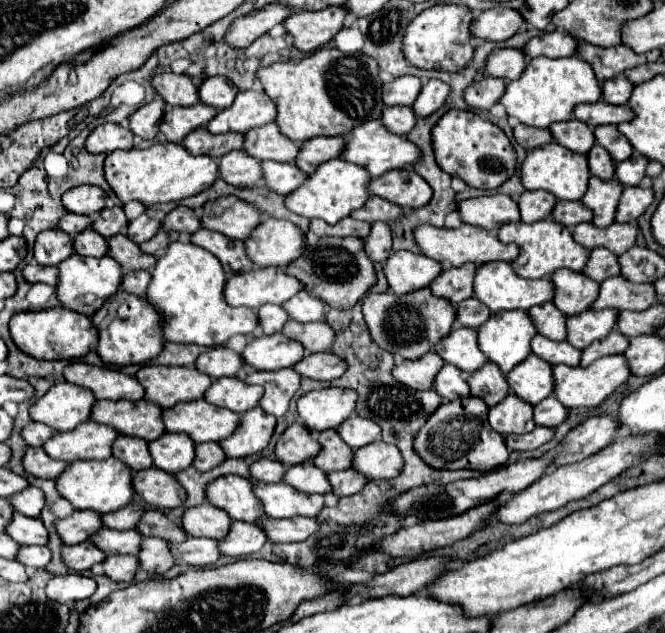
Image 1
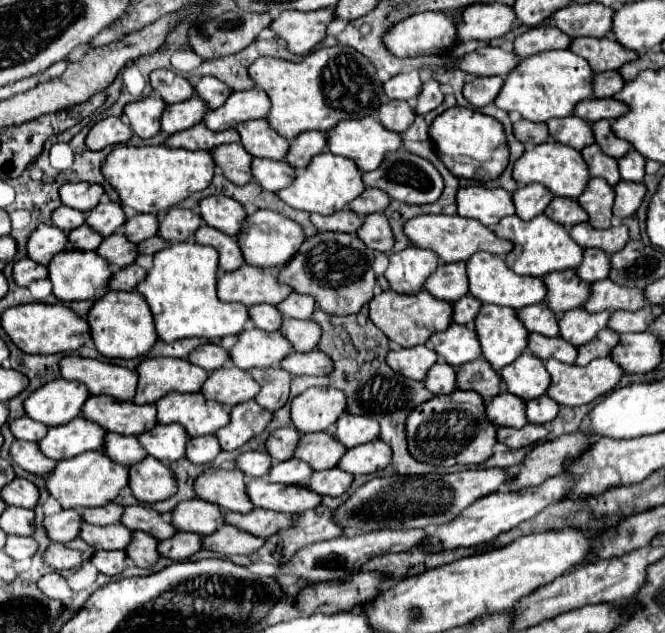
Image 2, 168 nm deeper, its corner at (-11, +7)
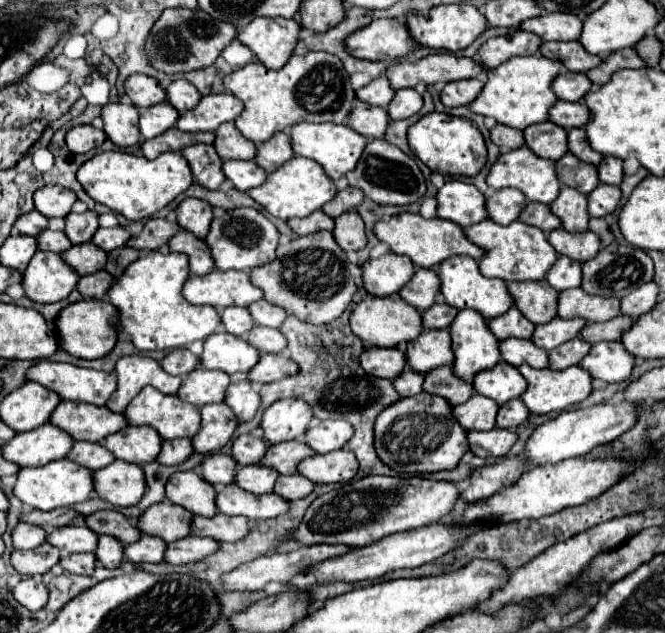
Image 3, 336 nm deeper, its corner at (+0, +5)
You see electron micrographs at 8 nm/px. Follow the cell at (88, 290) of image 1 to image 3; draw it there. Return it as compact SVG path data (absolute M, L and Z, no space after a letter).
M36 251L22 273L22 289L36 303L56 303L66 299L78 283L78 273L70 269L58 253Z

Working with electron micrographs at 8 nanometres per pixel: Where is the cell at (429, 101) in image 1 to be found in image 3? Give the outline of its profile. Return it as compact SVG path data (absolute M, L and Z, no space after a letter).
M400 89L394 93L394 99L388 105L388 117L392 121L408 119L416 115L422 107L422 97L416 93L416 89Z

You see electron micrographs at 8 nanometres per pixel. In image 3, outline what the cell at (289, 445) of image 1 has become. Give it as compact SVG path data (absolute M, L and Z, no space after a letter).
M240 435L232 441L232 459L238 465L256 465L264 451L266 443L258 435Z

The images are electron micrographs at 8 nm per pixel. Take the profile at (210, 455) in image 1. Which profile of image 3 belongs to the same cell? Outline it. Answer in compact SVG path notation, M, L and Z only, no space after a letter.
M170 439L162 441L162 451L156 457L160 465L180 465L194 453L190 439Z

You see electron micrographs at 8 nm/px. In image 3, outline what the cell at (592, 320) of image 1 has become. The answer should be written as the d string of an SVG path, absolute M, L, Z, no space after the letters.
M554 317L552 321L548 321L544 325L536 325L530 341L534 345L540 345L546 351L552 351L552 349L560 347L562 343L578 337L584 323L586 323L584 319L560 319L560 317Z

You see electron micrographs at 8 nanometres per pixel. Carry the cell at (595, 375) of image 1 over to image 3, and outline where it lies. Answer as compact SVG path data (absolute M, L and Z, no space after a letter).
M522 365L518 369L522 377L528 381L528 389L520 397L530 415L546 415L552 411L564 411L570 405L576 405L584 401L592 393L592 377L588 371L580 369L578 365L568 367L564 371L552 371L552 369L532 369L528 365Z

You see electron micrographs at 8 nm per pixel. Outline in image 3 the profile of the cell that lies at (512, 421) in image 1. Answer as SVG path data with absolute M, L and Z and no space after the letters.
M478 393L472 395L472 399L468 399L462 405L456 405L452 409L452 413L456 415L456 421L466 429L476 429L476 431L488 431L496 427L496 413L498 413L498 405L488 399L482 397Z

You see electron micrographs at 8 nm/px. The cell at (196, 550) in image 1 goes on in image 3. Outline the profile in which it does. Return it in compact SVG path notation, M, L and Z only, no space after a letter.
M142 535L136 543L124 545L124 557L130 563L160 563L166 551L166 543L156 537Z

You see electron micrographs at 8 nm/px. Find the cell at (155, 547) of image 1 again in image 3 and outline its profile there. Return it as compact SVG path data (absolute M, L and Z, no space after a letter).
M100 535L96 547L96 559L102 563L102 567L116 569L124 561L124 545L118 539Z

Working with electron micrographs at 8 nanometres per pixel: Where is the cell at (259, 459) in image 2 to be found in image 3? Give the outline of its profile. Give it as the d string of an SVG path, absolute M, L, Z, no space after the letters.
M210 453L200 463L200 475L208 483L232 483L236 471L236 461L230 455Z

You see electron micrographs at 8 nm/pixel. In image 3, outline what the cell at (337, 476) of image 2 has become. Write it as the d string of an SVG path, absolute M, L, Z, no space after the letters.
M290 475L290 477L278 477L274 493L284 499L296 501L296 499L302 499L304 495L308 495L314 487L316 487L316 483L310 483L302 475Z

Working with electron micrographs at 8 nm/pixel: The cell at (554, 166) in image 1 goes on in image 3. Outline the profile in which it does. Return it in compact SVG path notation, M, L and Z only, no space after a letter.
M520 147L514 151L506 151L498 157L498 161L492 165L486 183L492 189L504 189L504 187L514 187L526 195L528 201L538 201L544 205L550 205L558 193L560 193L560 181L556 177L556 167L554 161L550 159L540 159L536 157L528 147Z

